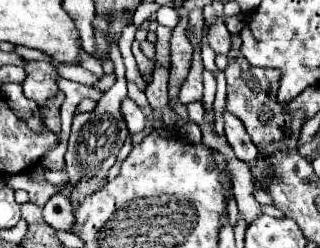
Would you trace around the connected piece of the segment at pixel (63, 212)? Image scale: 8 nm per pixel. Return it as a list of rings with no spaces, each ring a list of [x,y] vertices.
[[[56,194],[52,196],[44,208],[42,208],[42,216],[44,216],[44,222],[56,230],[66,230],[70,232],[70,224],[72,224],[72,208],[70,208],[70,200],[62,194]]]

